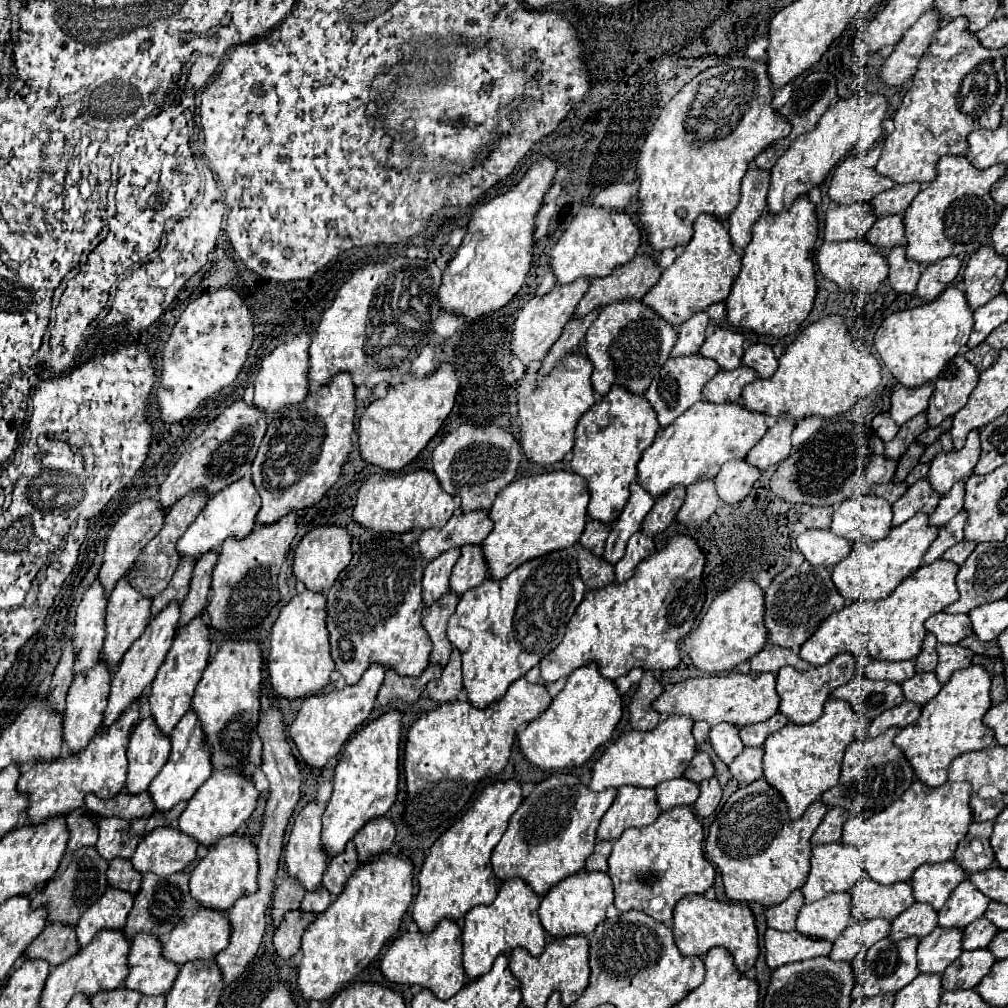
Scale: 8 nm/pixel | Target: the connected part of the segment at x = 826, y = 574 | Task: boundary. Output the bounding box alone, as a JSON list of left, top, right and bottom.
[764,563,844,649]

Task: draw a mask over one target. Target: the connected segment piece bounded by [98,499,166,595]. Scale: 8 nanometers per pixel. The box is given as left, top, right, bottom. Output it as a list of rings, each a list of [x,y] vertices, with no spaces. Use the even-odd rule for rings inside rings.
[[[146,499],[146,501],[138,501],[134,503],[120,519],[118,523],[112,527],[112,533],[106,541],[106,553],[104,553],[104,565],[98,573],[98,581],[104,587],[104,591],[110,595],[114,585],[118,583],[120,577],[126,575],[126,567],[130,567],[130,563],[134,563],[134,559],[138,557],[138,553],[146,547],[146,543],[150,539],[154,539],[154,535],[162,529],[162,519],[164,519],[166,511],[160,509],[160,503],[156,503],[154,499]]]

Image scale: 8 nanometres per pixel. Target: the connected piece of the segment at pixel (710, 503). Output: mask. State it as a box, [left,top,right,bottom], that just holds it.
[676,481,718,529]

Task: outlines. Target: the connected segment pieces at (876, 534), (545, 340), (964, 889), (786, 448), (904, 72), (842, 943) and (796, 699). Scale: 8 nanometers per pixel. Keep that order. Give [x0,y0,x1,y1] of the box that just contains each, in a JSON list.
[[830,495,892,543],[510,279,588,367],[938,879,990,929],[746,419,794,471],[880,11,940,87],[830,919,890,961],[776,653,856,725]]

